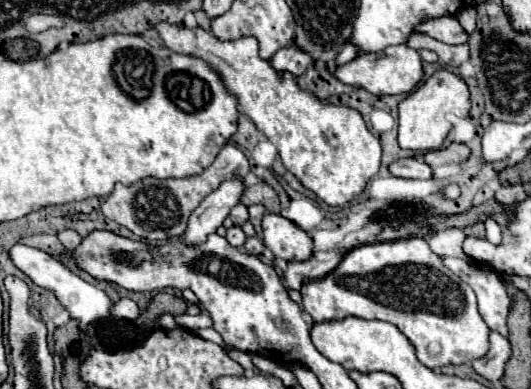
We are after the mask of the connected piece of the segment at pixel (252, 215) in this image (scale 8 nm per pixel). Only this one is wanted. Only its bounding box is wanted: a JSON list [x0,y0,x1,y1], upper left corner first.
[249,206,265,238]

